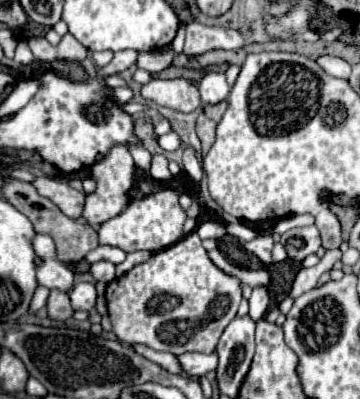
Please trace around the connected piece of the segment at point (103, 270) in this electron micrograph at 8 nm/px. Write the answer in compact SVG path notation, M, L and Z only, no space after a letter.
M98 261L98 263L94 263L92 267L90 267L90 273L94 275L94 279L96 281L102 281L102 283L110 283L116 275L114 275L114 263L110 263L110 261Z

